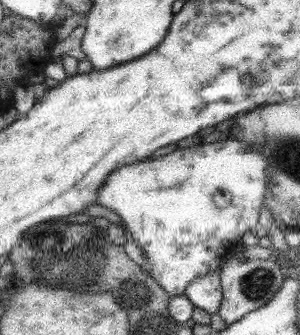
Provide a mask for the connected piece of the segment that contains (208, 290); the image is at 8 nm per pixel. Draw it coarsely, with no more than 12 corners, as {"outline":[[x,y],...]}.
{"outline":[[219,271],[195,278],[184,295],[194,307],[216,313],[222,304]]}

